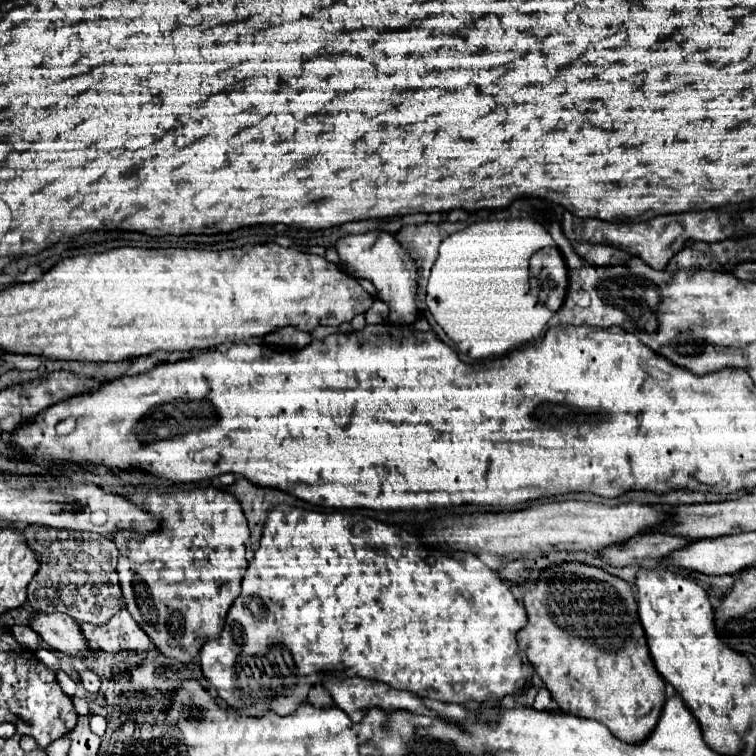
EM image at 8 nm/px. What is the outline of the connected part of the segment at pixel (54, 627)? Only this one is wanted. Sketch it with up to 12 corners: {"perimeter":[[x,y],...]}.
{"perimeter":[[33,612],[29,626],[69,656],[89,656],[67,614]]}

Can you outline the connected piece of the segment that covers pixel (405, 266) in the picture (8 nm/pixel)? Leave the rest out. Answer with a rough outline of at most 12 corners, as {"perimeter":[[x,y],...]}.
{"perimeter":[[389,232],[337,242],[341,266],[367,278],[391,324],[419,316],[417,262]]}

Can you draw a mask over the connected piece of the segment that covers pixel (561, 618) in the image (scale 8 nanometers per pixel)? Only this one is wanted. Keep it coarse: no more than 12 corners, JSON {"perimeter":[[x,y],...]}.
{"perimeter":[[549,564],[519,648],[567,714],[639,742],[665,680],[631,584]]}

